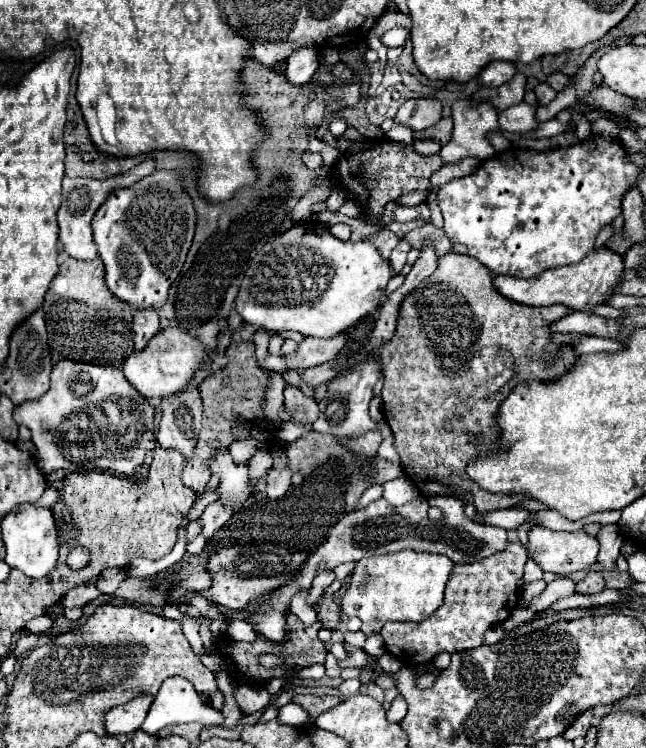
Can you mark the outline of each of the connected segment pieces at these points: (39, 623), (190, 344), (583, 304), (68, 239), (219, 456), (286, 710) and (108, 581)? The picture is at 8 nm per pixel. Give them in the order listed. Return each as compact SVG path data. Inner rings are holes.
M41 616L41 618L29 620L29 622L25 624L25 630L27 630L27 632L37 634L37 632L45 632L45 630L49 630L49 628L51 628L51 624L53 624L53 620L51 620L49 616Z
M165 328L153 340L143 352L133 352L123 366L125 378L141 392L141 396L171 396L179 390L183 390L195 376L195 372L201 366L211 364L211 352L201 344L199 338L179 330L179 328Z
M603 248L599 252L591 252L581 264L573 266L561 266L553 268L549 272L541 272L541 276L535 276L533 280L517 280L513 276L495 276L493 284L495 288L509 300L525 306L551 306L551 304L563 304L573 310L581 312L593 312L595 306L605 304L611 294L621 284L623 276L623 258L609 248Z
M145 160L139 164L139 168L133 168L131 172L111 178L111 180L89 180L89 178L63 178L63 204L57 212L59 218L59 240L63 244L63 250L75 258L75 260L95 260L97 258L97 246L93 242L93 232L91 232L91 218L99 210L99 206L107 200L109 192L115 192L117 188L129 188L141 178L149 176L155 166L151 160Z
M229 450L227 452L217 452L213 456L213 464L211 464L211 472L219 472L221 474L221 502L229 504L229 506L239 506L243 500L247 500L251 496L249 488L247 488L247 466L237 466L231 460Z
M295 702L285 704L285 706L279 710L277 720L279 720L281 724L289 724L289 726L297 726L297 728L311 728L311 726L313 726L309 714L307 714L305 710L301 710L301 706L297 706Z
M111 570L111 572L103 572L101 578L97 580L97 588L103 592L103 594L111 594L119 588L119 584L123 582L125 578L125 572L123 570Z

